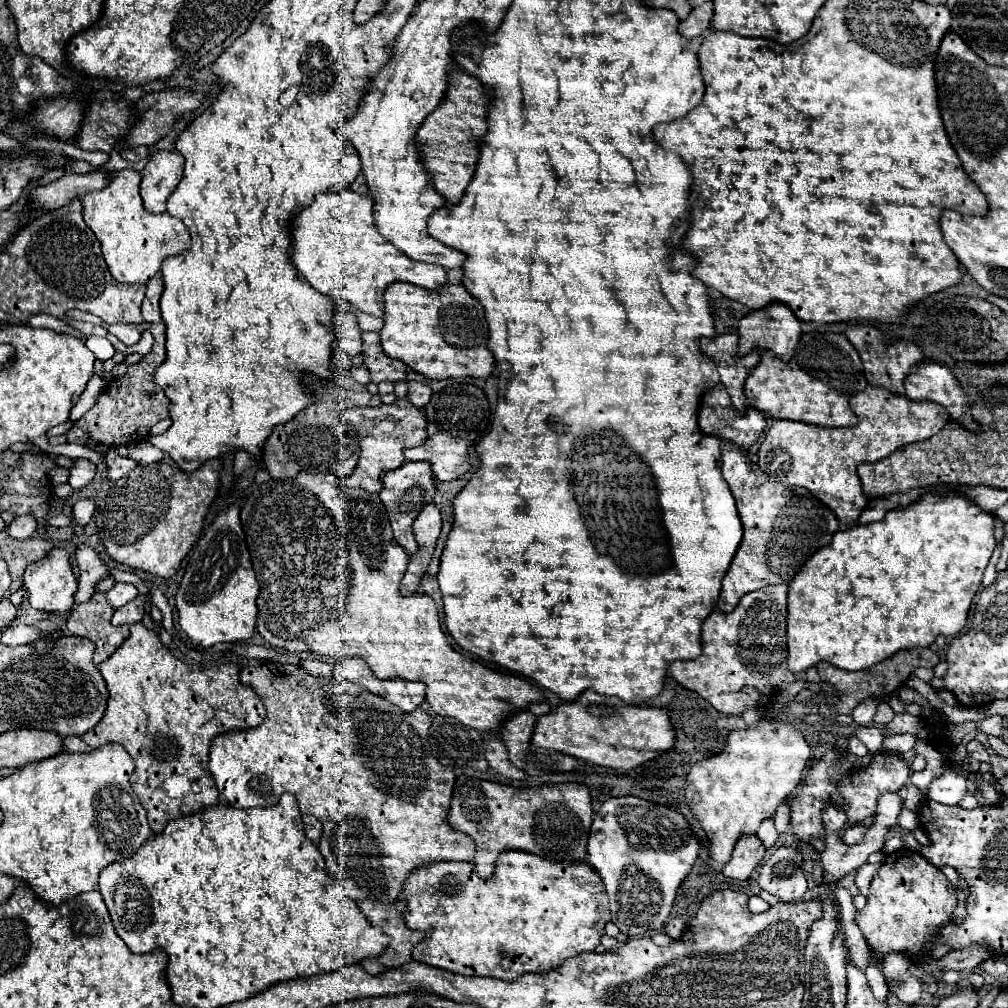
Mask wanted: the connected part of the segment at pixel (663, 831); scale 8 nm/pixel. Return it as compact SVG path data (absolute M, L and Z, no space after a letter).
M619 796L605 800L595 814L587 850L589 864L605 884L611 922L627 936L649 936L665 926L677 888L695 866L701 844L693 838L687 818L675 808Z

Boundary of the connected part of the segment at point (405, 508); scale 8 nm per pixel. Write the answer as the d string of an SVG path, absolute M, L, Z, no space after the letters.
M421 460L421 462L405 462L401 468L387 472L385 478L383 478L383 490L381 490L379 498L383 500L383 504L385 504L385 508L387 508L395 542L401 544L401 546L403 546L407 552L411 552L411 554L417 552L417 540L415 540L415 536L413 536L411 524L413 524L413 520L417 518L417 514L419 514L429 502L433 502L435 492L437 492L435 486L437 486L435 474L433 474L431 462L427 462L427 460Z

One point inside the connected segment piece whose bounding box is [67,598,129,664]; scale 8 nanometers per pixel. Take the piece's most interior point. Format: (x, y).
(94, 622)

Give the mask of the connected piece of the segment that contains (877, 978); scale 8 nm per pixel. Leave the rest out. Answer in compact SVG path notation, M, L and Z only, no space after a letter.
M869 966L866 970L868 970L868 981L874 997L878 1000L885 1000L889 993L889 988L882 971L876 970L876 967L874 966Z

